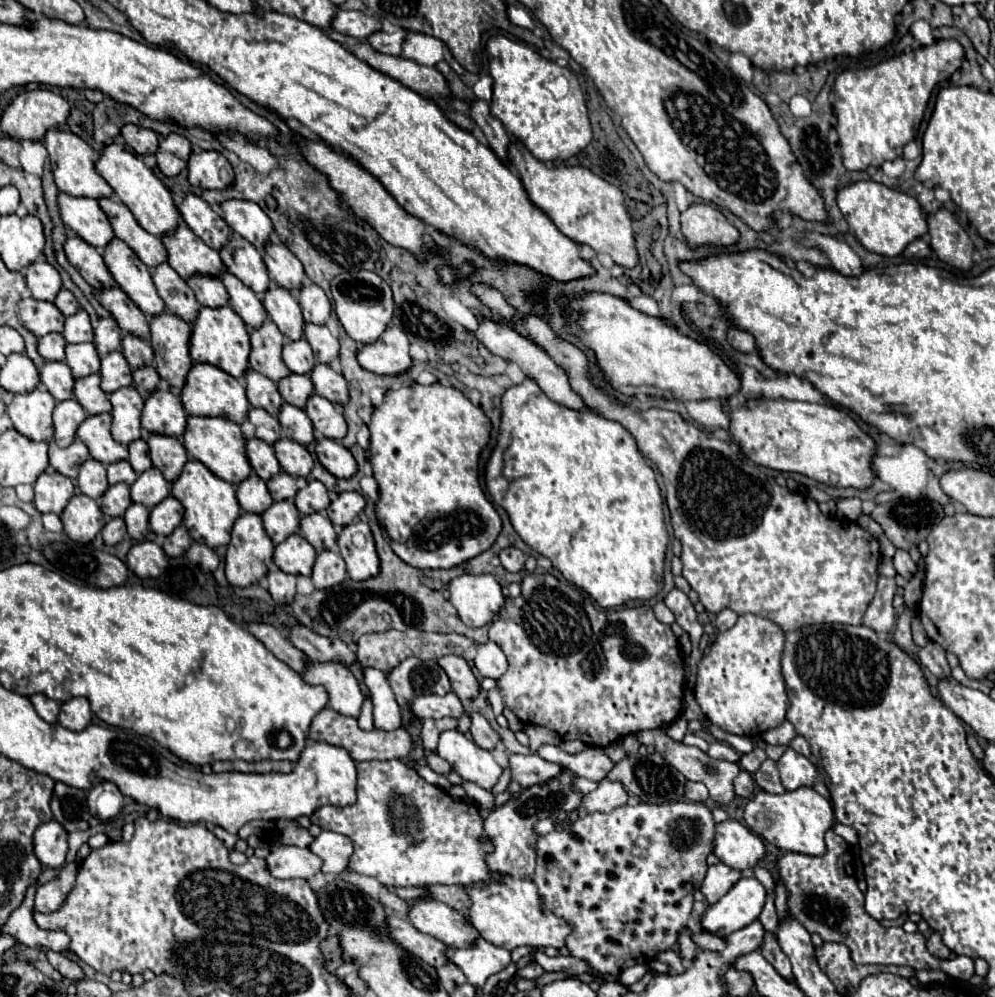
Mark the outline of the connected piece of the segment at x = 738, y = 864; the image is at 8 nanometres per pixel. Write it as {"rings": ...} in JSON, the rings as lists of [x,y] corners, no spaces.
{"rings":[[[726,819],[716,825],[712,853],[734,869],[754,867],[764,857],[764,843],[746,825]]]}

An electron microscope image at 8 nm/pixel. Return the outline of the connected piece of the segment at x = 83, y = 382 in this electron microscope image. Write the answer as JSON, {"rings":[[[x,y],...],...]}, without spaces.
{"rings":[[[88,375],[84,379],[76,379],[74,397],[88,411],[88,415],[110,413],[112,409],[108,395],[100,389],[100,375]]]}

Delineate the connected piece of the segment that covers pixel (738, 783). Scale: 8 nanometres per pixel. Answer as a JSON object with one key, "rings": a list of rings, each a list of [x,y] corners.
{"rings":[[[742,771],[736,779],[734,779],[734,789],[736,789],[736,795],[740,797],[750,797],[754,791],[756,791],[756,785],[754,785],[754,779],[750,773]]]}

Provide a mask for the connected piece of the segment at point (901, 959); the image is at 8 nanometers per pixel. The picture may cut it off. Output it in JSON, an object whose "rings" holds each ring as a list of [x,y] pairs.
{"rings":[[[828,831],[826,835],[826,855],[810,857],[800,853],[784,853],[778,861],[780,879],[788,887],[788,909],[810,933],[818,933],[824,941],[846,943],[852,951],[856,963],[880,963],[880,965],[908,965],[918,969],[940,969],[954,979],[968,981],[974,975],[974,961],[970,957],[954,957],[950,961],[936,959],[926,949],[926,937],[922,933],[906,933],[900,927],[884,929],[874,917],[864,909],[864,893],[854,877],[852,855],[848,843]]]}

